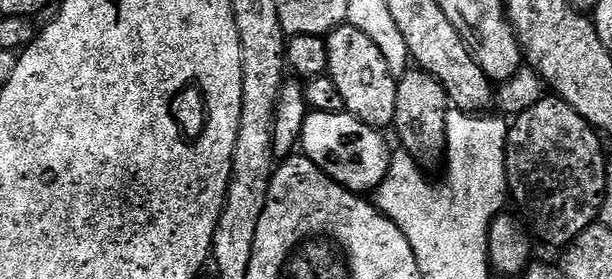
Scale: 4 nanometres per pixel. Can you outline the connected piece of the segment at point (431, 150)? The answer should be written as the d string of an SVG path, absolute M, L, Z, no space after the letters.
M419 67L409 68L407 73L399 74L396 82L396 110L392 125L396 137L400 140L399 148L409 153L417 165L427 166L427 161L436 161L445 156L448 140L446 139L446 114L450 102L442 83L425 73Z

